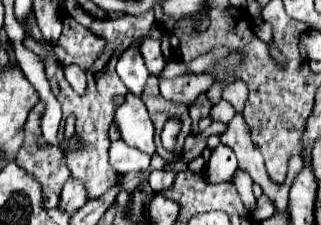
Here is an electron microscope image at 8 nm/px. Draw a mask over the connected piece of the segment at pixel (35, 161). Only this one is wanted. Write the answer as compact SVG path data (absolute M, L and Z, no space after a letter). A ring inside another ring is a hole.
M38 104L26 124L24 124L24 144L18 150L16 164L24 168L30 176L40 180L42 186L42 198L46 208L56 208L60 200L60 192L64 182L68 180L70 172L66 166L64 152L58 146L40 148L36 144L36 136L40 134L40 116L42 116L44 104Z

